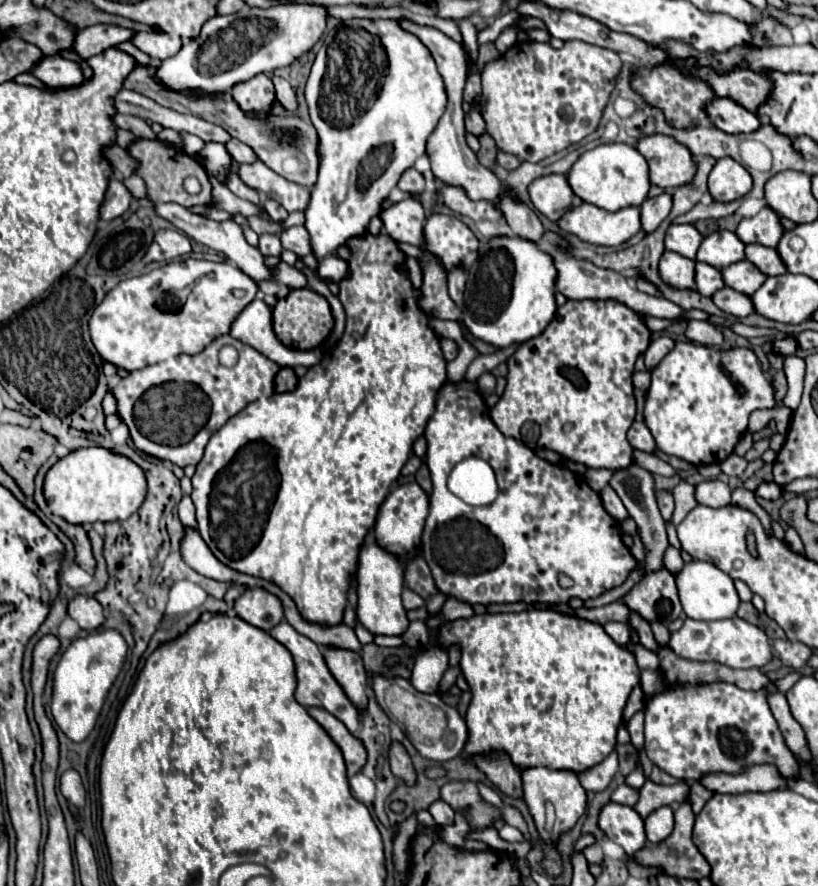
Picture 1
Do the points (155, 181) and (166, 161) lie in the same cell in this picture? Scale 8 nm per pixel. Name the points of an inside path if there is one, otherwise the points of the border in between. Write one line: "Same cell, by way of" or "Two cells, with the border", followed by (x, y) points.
Same cell, by way of (160, 172)

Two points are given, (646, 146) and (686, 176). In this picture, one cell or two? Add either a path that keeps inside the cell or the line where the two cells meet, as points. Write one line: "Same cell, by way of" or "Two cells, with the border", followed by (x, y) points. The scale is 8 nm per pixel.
Same cell, by way of (688, 171)

